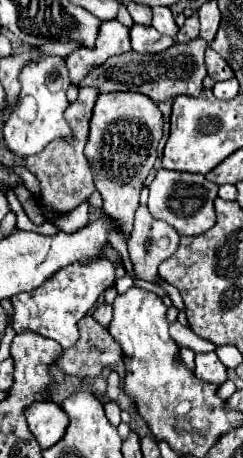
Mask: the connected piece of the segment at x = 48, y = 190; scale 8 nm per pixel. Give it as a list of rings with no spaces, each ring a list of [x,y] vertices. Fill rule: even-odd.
[[[84,87],[80,89],[80,95],[78,95],[78,101],[70,103],[64,117],[66,117],[66,123],[70,125],[72,129],[72,137],[68,139],[56,139],[52,143],[46,145],[44,151],[40,151],[38,155],[30,155],[28,159],[24,159],[26,163],[26,169],[30,173],[36,175],[36,179],[40,181],[40,189],[42,189],[42,205],[54,213],[70,213],[74,211],[80,203],[88,201],[90,195],[96,191],[94,187],[94,177],[92,177],[92,169],[88,165],[88,159],[84,155],[84,145],[88,141],[88,125],[90,125],[90,119],[92,119],[92,109],[94,109],[94,103],[96,103],[96,89],[92,87]]]

